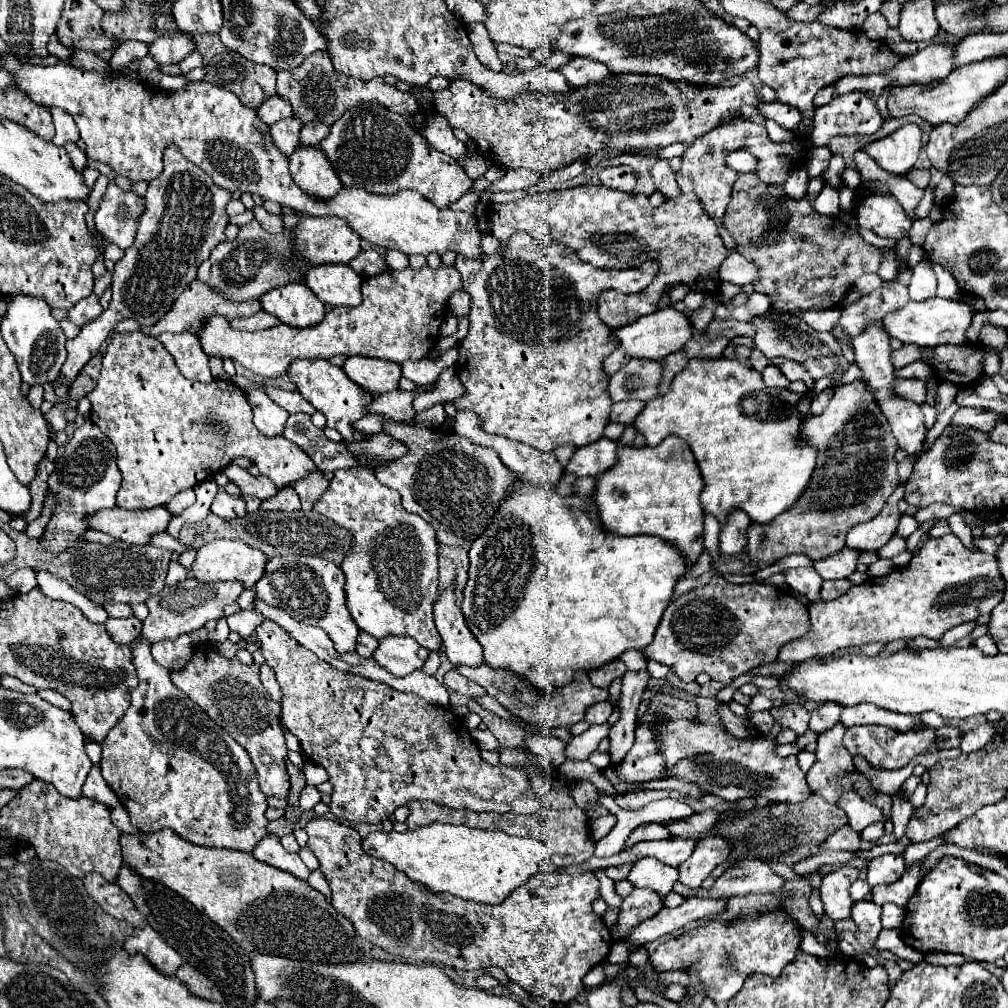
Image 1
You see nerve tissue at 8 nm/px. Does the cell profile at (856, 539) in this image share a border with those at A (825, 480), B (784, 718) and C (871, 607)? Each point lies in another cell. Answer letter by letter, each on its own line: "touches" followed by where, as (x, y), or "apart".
A: touches (871, 518)
B: apart
C: apart

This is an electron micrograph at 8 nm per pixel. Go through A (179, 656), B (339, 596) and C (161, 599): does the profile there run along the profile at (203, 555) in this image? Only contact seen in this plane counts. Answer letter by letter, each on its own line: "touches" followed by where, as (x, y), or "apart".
A: apart
B: touches (262, 574)
C: touches (218, 580)

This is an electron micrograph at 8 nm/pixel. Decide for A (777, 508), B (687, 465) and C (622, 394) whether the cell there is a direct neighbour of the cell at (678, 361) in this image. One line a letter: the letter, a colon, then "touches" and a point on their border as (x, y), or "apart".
A: touches (674, 377)
B: apart
C: touches (662, 377)

